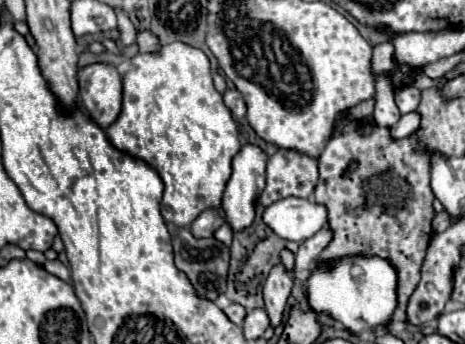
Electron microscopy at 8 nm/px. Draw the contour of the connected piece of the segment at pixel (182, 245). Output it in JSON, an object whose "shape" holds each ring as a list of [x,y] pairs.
{"shape":[[[178,228],[178,234],[174,238],[174,262],[176,268],[182,270],[190,284],[194,286],[196,294],[204,300],[216,300],[220,294],[226,292],[226,274],[228,274],[228,260],[230,260],[230,250],[222,242],[214,238],[204,238],[196,240],[188,228]]]}

